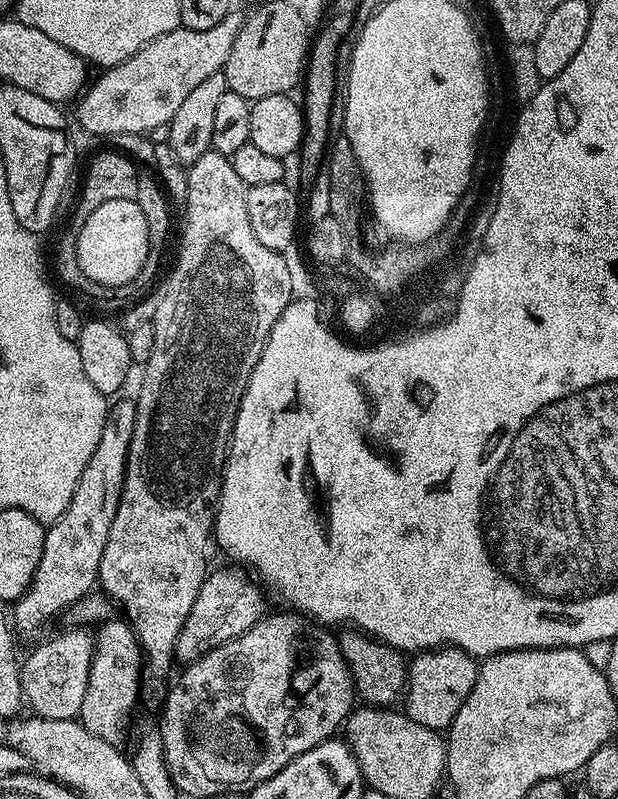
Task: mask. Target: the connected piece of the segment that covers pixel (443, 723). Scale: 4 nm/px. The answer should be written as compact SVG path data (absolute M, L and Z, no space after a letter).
M451 646L434 648L413 655L406 668L403 711L414 722L422 722L422 726L447 730L454 722L458 710L462 710L462 702L470 698L470 690L474 690L477 667L477 657Z

